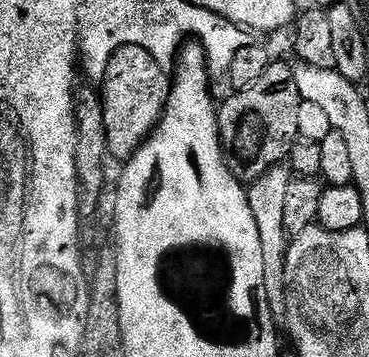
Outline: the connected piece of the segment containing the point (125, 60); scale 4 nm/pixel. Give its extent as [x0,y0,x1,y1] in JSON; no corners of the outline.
[100,46,172,160]

